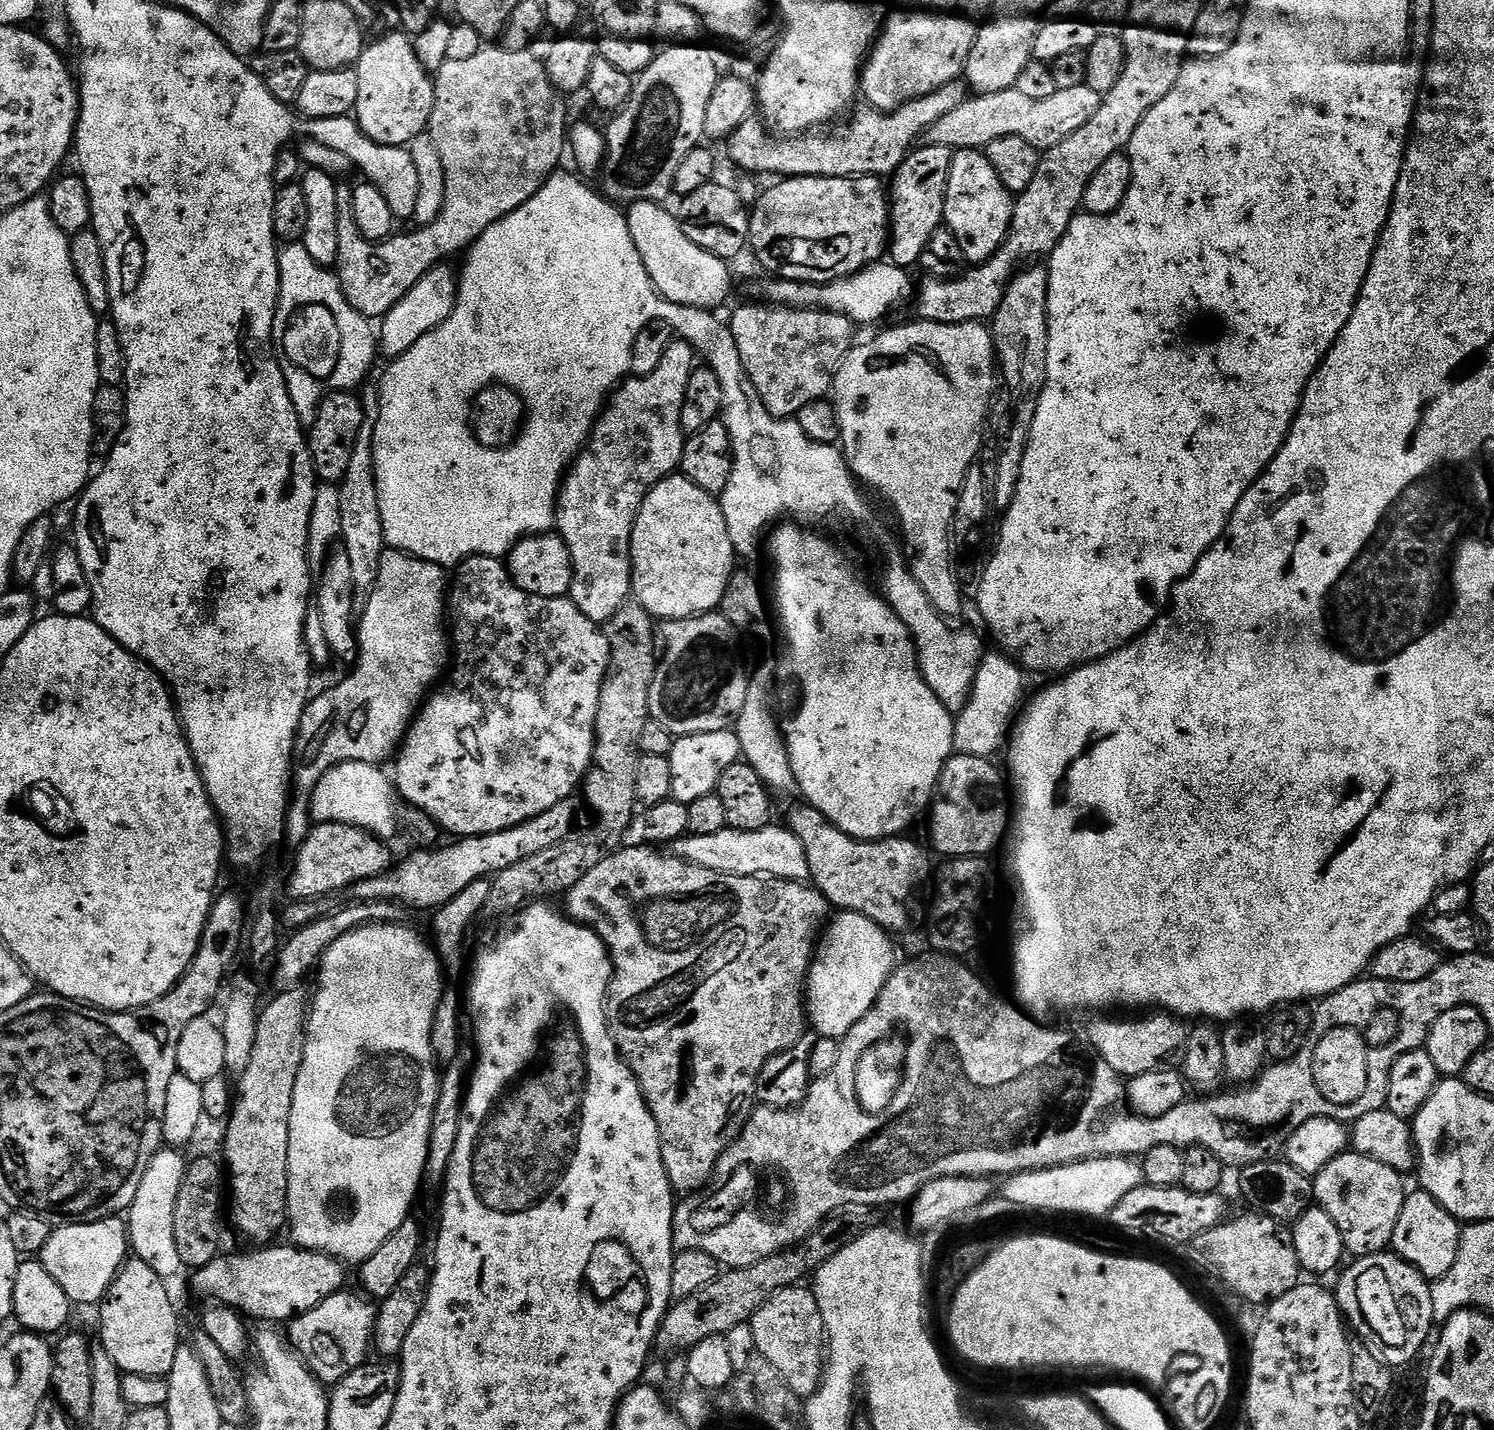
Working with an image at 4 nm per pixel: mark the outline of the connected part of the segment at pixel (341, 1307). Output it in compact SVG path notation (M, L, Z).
M344 1295L326 1298L317 1308L291 1321L286 1328L292 1334L293 1350L298 1352L304 1347L308 1355L314 1356L314 1368L322 1374L322 1380L327 1386L341 1383L344 1377L363 1365L360 1363L367 1358L368 1348L370 1352L372 1327L376 1324L376 1308L373 1305L359 1304Z

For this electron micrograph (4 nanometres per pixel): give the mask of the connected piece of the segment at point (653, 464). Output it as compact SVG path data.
M687 342L679 343L672 344L669 348L667 345L661 351L658 366L649 376L629 379L611 393L596 423L592 425L588 443L572 461L556 497L554 528L555 531L560 531L558 540L566 553L570 568L572 564L572 576L570 572L566 592L572 595L572 604L580 611L577 613L590 624L607 625L625 607L624 599L629 599L630 596L630 545L636 516L640 513L649 490L661 480L669 479L677 471L680 462L680 411L686 398L686 386L694 371L694 349Z

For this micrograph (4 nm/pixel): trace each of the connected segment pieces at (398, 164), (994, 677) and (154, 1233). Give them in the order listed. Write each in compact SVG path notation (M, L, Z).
M348 116L305 121L303 126L308 132L325 132L323 136L320 136L323 143L328 147L338 148L340 153L347 156L349 163L362 164L366 170L365 177L374 184L385 188L387 202L395 217L401 221L402 219L411 221L415 217L421 179L416 161L411 153L399 148L382 146L372 139L366 138L356 120Z
M985 655L981 659L968 702L961 708L953 723L953 749L968 758L979 760L978 758L990 756L999 747L1003 747L1016 712L1014 708L1018 708L1020 704L1018 700L1024 688L1023 671L1015 663L1004 662L1005 657L1000 656Z
M149 1163L141 1171L138 1190L135 1191L131 1206L126 1212L126 1217L128 1216L126 1232L131 1249L133 1246L135 1252L146 1260L152 1258L155 1268L164 1276L174 1275L181 1267L172 1236L174 1202L178 1196L178 1187L181 1186L182 1178L178 1176L174 1178L168 1172L171 1171L161 1171L159 1165Z

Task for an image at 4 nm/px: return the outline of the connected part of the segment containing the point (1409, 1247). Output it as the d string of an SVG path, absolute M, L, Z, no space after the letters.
M1412 1196L1401 1203L1396 1225L1392 1230L1390 1248L1391 1251L1396 1251L1398 1259L1405 1260L1414 1271L1421 1272L1428 1282L1435 1282L1447 1274L1462 1235L1462 1228L1457 1221L1441 1212L1431 1199L1421 1199Z

